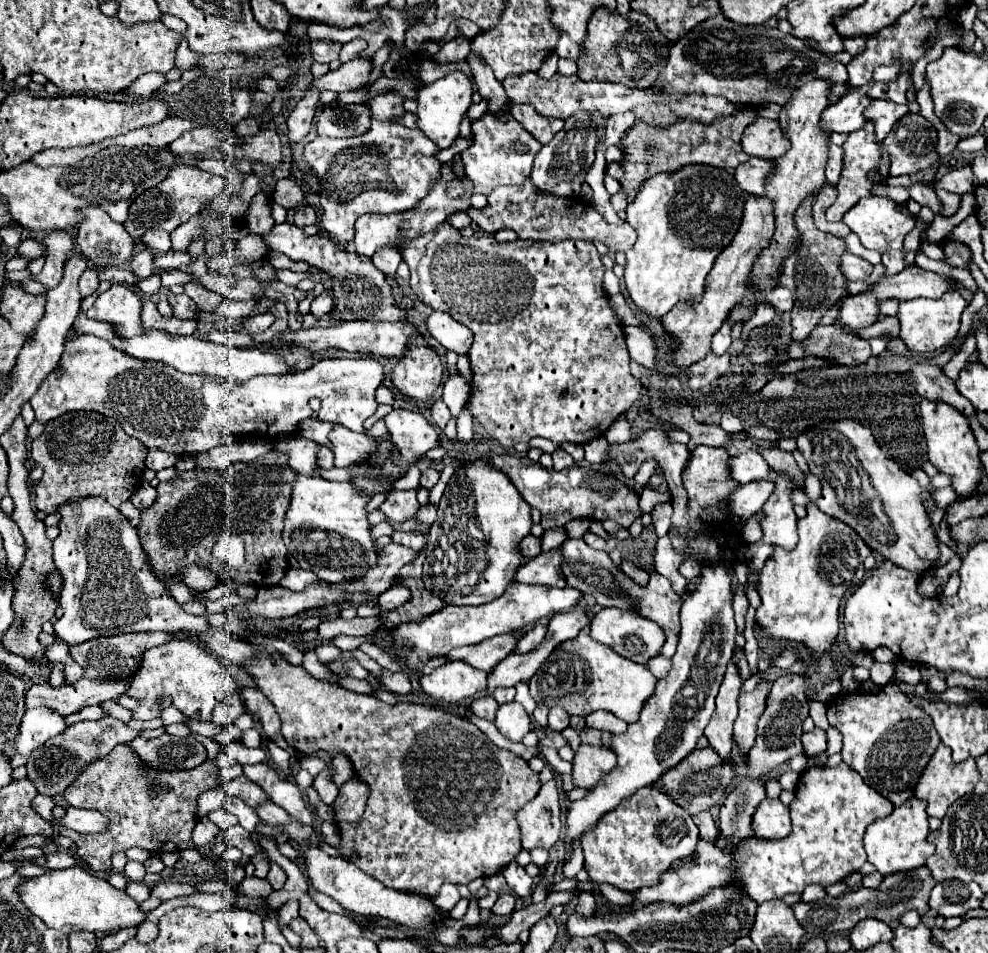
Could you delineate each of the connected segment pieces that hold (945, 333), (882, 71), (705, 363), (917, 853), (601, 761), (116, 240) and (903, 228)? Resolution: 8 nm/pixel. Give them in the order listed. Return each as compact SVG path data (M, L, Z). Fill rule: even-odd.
M945 293L945 297L941 299L899 301L899 337L913 353L933 353L953 341L959 331L961 313L965 307L967 301L963 301L963 297L957 297L957 293Z
M895 63L890 66L880 66L873 73L873 80L876 82L889 83L897 79L900 72L900 66Z
M709 353L703 361L691 365L687 369L687 377L689 377L689 389L691 391L699 391L701 387L707 387L709 383L713 383L717 377L721 377L729 367L729 353L717 357L713 353Z
M911 797L901 807L895 807L895 811L889 817L877 819L875 823L869 825L869 829L865 833L865 851L867 851L869 863L875 865L875 869L881 875L921 867L921 865L925 865L925 859L933 855L935 845L927 841L929 823L927 823L925 807L927 807L925 801Z
M579 745L573 759L573 785L591 789L601 775L615 767L615 753L607 747Z
M83 207L83 219L77 223L75 241L89 261L99 267L125 267L133 257L135 243L129 241L129 233L117 221L113 221L103 209Z
M863 197L857 205L853 205L845 217L843 223L861 239L863 247L867 249L875 249L879 253L885 251L901 251L903 249L903 239L905 235L915 227L915 221L905 217L897 205L891 199L883 199L883 197Z

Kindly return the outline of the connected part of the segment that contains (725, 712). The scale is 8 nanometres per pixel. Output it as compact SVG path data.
M729 663L725 673L725 681L717 695L717 709L705 727L705 737L709 747L721 757L721 761L731 759L733 749L733 721L737 719L737 697L741 691L741 677L737 675L737 667Z

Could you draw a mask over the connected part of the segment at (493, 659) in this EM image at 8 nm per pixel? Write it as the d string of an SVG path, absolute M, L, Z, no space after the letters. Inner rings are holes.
M507 633L501 637L493 637L489 641L481 641L477 645L451 649L449 653L445 653L445 657L447 661L465 661L475 669L489 673L499 661L503 661L515 649L517 641L519 641L517 635Z

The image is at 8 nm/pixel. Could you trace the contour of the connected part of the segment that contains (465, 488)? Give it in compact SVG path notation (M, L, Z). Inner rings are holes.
M487 459L465 463L447 483L447 489L437 505L437 519L429 529L423 563L425 587L449 605L471 605L471 595L501 595L517 573L521 563L517 543L529 533L531 525L531 507L523 501L517 487L503 471L495 469Z

